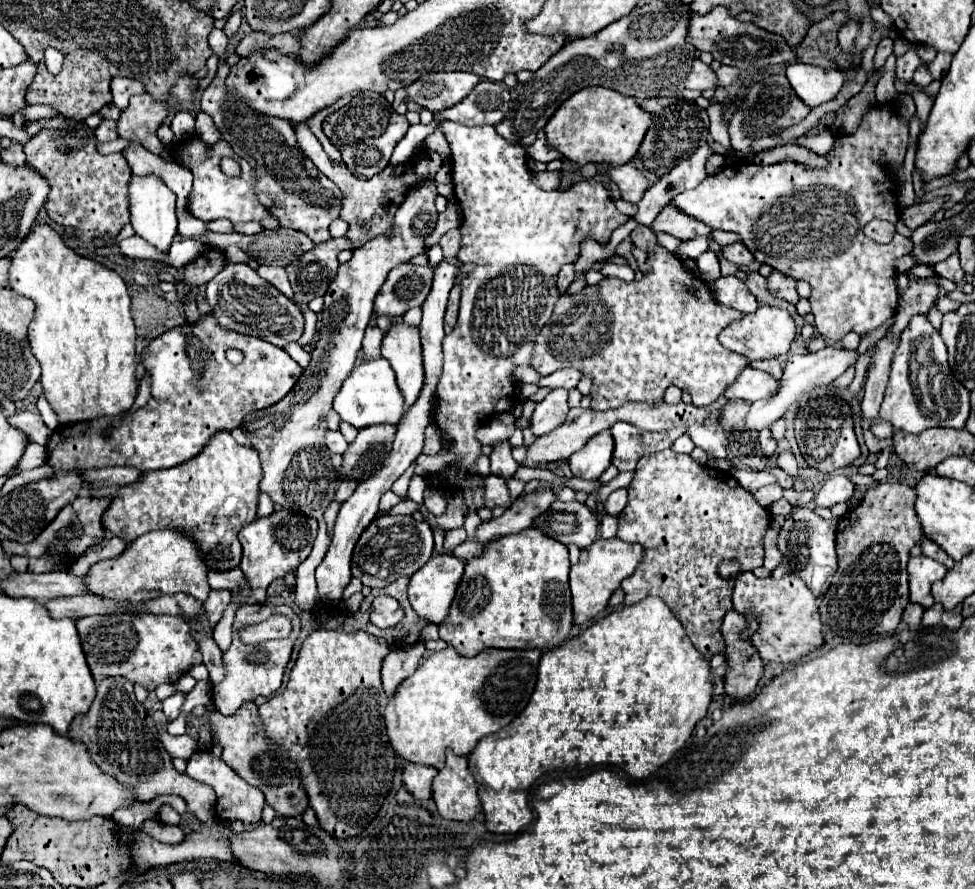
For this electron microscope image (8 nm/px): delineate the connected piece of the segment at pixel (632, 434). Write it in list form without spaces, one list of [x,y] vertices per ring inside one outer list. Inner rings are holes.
[[[616,422],[610,432],[614,436],[612,464],[618,470],[634,470],[640,458],[669,448],[676,438],[686,433],[686,428],[681,426],[663,432],[650,432],[628,422]]]

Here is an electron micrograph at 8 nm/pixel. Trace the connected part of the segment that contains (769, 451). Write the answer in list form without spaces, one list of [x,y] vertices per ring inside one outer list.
[[[762,430],[762,432],[760,432],[760,446],[762,446],[762,452],[764,452],[766,456],[772,456],[772,454],[774,454],[774,450],[776,450],[776,440],[774,440],[774,436],[772,436],[770,430]]]

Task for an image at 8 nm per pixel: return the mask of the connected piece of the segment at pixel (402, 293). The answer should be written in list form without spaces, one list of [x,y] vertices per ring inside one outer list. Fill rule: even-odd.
[[[392,270],[374,300],[374,316],[402,318],[406,310],[422,306],[430,292],[432,280],[402,280]]]

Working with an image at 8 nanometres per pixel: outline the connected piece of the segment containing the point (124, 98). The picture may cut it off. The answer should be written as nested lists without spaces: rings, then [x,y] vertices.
[[[114,78],[110,88],[112,88],[112,96],[114,96],[112,104],[116,104],[120,110],[124,110],[128,106],[130,96],[144,92],[144,84],[140,84],[140,80],[132,80],[132,78]]]

